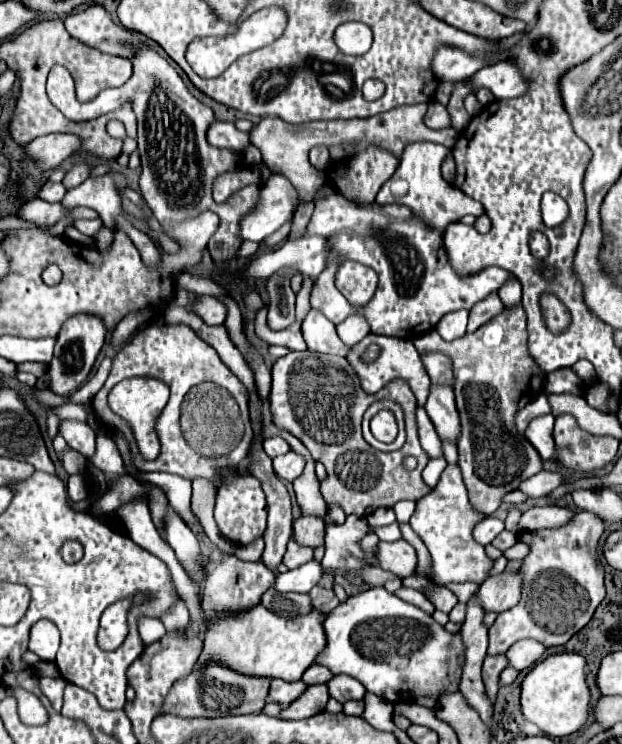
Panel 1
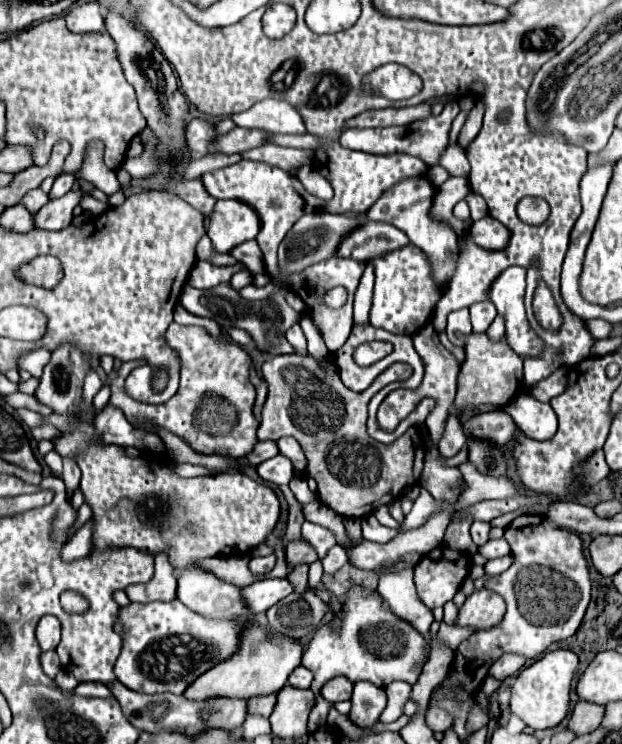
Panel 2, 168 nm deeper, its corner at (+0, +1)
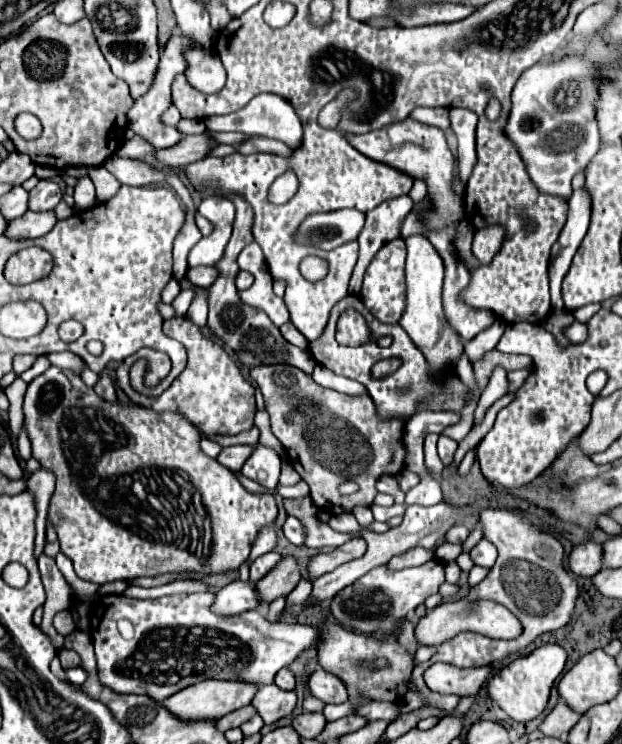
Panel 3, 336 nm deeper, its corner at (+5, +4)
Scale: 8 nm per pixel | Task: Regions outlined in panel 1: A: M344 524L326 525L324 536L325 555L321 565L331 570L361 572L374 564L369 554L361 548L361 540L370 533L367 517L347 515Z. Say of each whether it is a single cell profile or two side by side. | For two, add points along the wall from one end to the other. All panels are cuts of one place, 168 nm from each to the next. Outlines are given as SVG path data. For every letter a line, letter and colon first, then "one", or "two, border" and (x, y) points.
A: one

